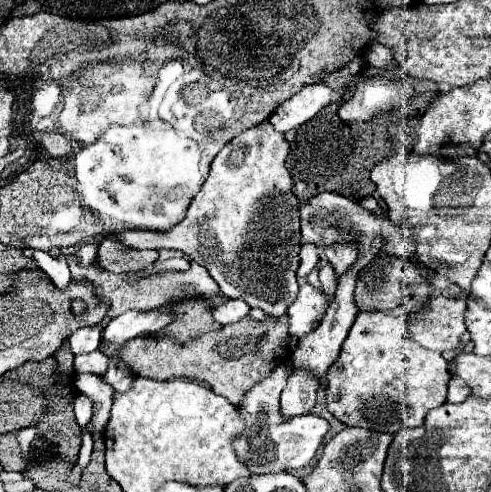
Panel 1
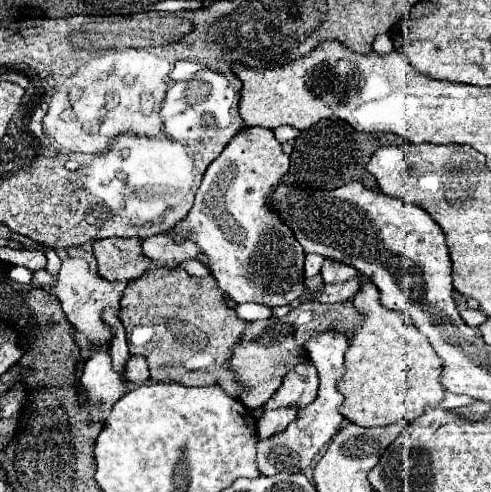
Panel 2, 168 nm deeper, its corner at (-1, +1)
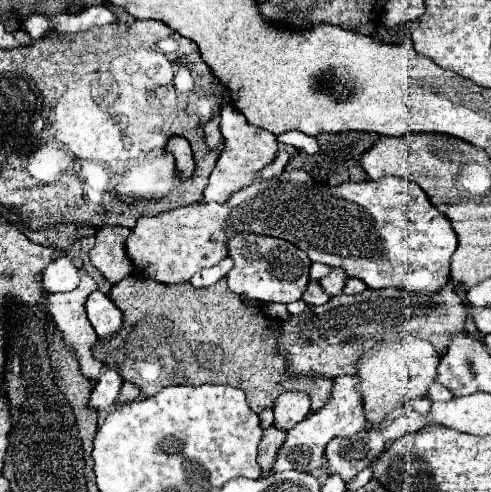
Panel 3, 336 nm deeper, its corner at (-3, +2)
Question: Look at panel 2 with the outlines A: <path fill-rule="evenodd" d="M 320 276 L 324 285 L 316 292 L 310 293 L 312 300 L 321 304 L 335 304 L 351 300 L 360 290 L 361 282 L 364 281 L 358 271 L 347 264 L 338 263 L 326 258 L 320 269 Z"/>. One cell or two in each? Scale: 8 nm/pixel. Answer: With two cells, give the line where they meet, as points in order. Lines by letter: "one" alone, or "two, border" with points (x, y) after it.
A: two, border (357, 276), (351, 277), (346, 281), (326, 283), (324, 285)

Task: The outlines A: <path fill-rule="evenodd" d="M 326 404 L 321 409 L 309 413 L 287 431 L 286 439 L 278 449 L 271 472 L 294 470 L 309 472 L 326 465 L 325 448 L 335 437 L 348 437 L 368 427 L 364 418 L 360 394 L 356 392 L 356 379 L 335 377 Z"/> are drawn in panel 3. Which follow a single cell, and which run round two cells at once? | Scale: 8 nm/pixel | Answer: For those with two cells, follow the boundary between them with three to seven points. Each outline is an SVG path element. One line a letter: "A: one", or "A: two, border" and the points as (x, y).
A: one

